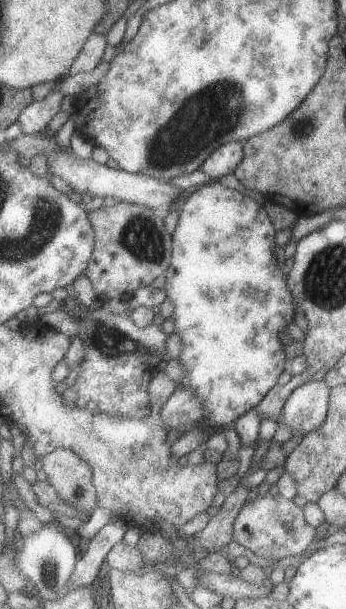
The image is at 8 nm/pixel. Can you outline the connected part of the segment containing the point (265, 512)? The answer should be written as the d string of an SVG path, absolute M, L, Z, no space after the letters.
M257 495L242 506L233 525L234 540L258 557L272 558L280 563L281 559L302 554L314 541L316 529L307 521L303 509L294 501L282 495Z

